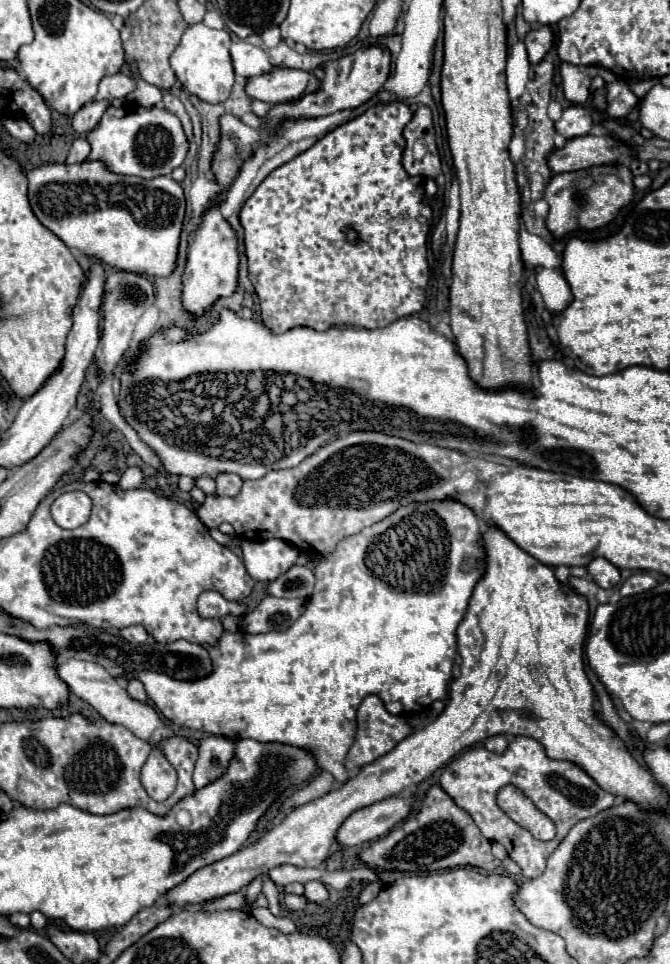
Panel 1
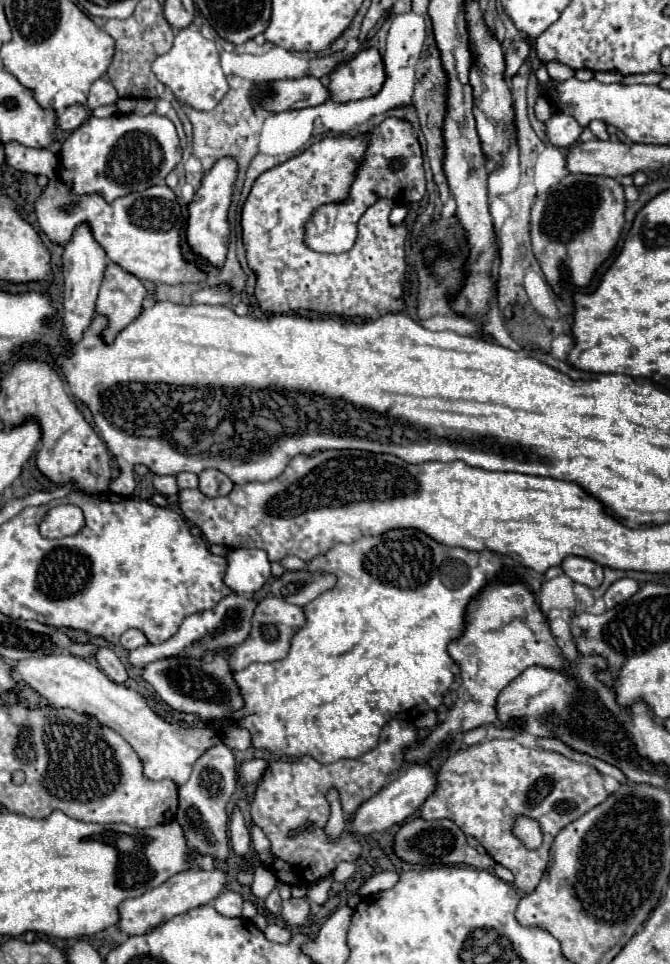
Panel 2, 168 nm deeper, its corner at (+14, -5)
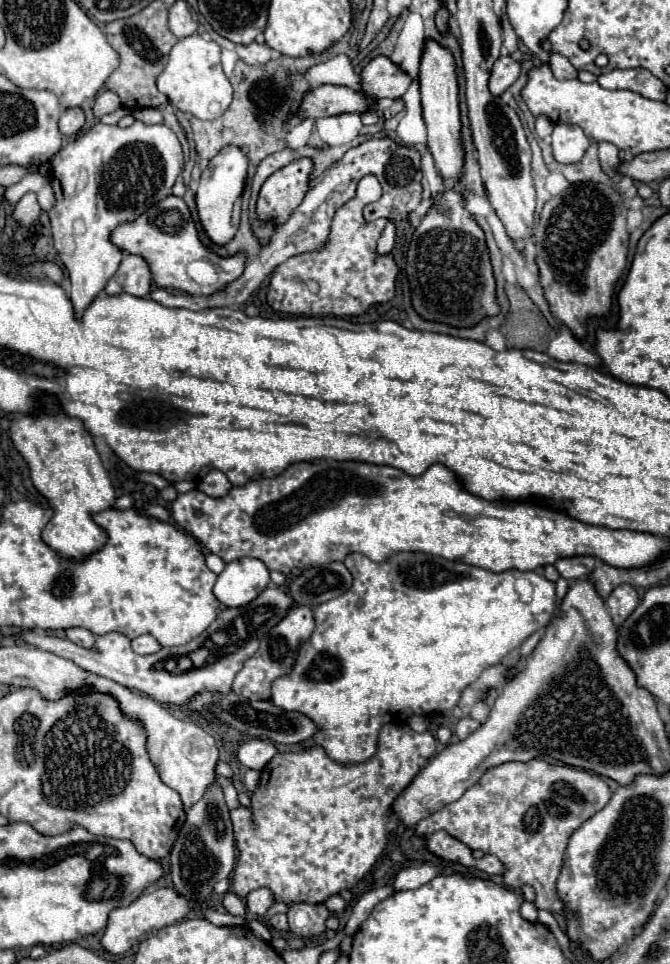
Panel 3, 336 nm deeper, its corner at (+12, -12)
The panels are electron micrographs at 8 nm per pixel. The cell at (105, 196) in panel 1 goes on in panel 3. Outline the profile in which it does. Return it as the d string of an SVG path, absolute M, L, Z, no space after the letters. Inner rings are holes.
M168 196L166 200L152 206L138 220L120 224L112 232L112 242L128 254L140 254L142 258L146 258L156 286L180 290L194 296L212 296L214 292L224 290L230 282L242 276L246 266L244 252L222 258L208 246L204 246L186 202L178 196Z

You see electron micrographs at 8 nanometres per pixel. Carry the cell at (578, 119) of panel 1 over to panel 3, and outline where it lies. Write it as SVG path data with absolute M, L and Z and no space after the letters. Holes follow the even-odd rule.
M556 124L552 132L552 152L560 164L576 164L588 150L590 140L580 126Z

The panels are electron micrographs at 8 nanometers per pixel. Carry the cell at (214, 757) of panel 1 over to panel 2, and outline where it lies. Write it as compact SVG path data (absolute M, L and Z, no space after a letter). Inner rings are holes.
M220 741L204 751L202 757L196 759L192 767L190 779L180 787L180 803L176 819L184 827L184 835L190 847L198 849L200 853L212 855L214 859L228 857L228 841L226 841L226 805L236 789L236 761L230 747Z

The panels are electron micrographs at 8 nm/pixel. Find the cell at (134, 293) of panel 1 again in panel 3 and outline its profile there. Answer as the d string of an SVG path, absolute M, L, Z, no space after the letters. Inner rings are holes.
M126 254L120 262L120 268L116 270L116 274L106 284L104 292L106 294L128 292L132 296L144 298L150 292L150 284L152 284L152 274L150 274L148 262L142 256Z

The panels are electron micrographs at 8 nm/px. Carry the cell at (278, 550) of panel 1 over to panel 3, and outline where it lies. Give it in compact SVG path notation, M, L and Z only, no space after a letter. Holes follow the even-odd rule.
M242 558L226 564L214 584L214 596L226 608L240 608L252 602L270 584L270 574L264 562Z

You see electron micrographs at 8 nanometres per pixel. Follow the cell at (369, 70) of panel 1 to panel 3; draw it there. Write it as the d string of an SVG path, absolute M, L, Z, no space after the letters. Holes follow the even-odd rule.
M376 56L362 70L362 92L370 98L400 98L410 88L412 78L388 56Z

